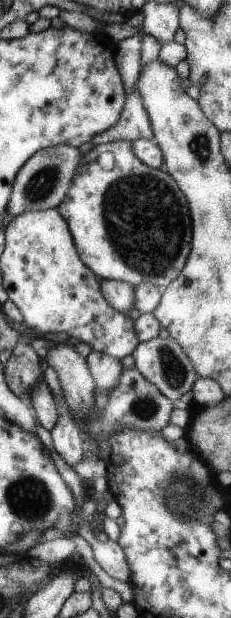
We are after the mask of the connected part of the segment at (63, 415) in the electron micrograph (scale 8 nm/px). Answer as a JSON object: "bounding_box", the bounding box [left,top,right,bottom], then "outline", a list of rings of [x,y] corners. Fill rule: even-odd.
{"bounding_box":[42,366,87,467],"outline":[[[44,366],[42,370],[42,380],[47,384],[58,402],[58,421],[49,433],[51,434],[51,449],[59,455],[61,461],[69,467],[82,461],[87,455],[87,449],[84,448],[82,438],[77,430],[70,415],[70,408],[65,403],[63,391],[57,381],[57,373],[49,366]]]}

